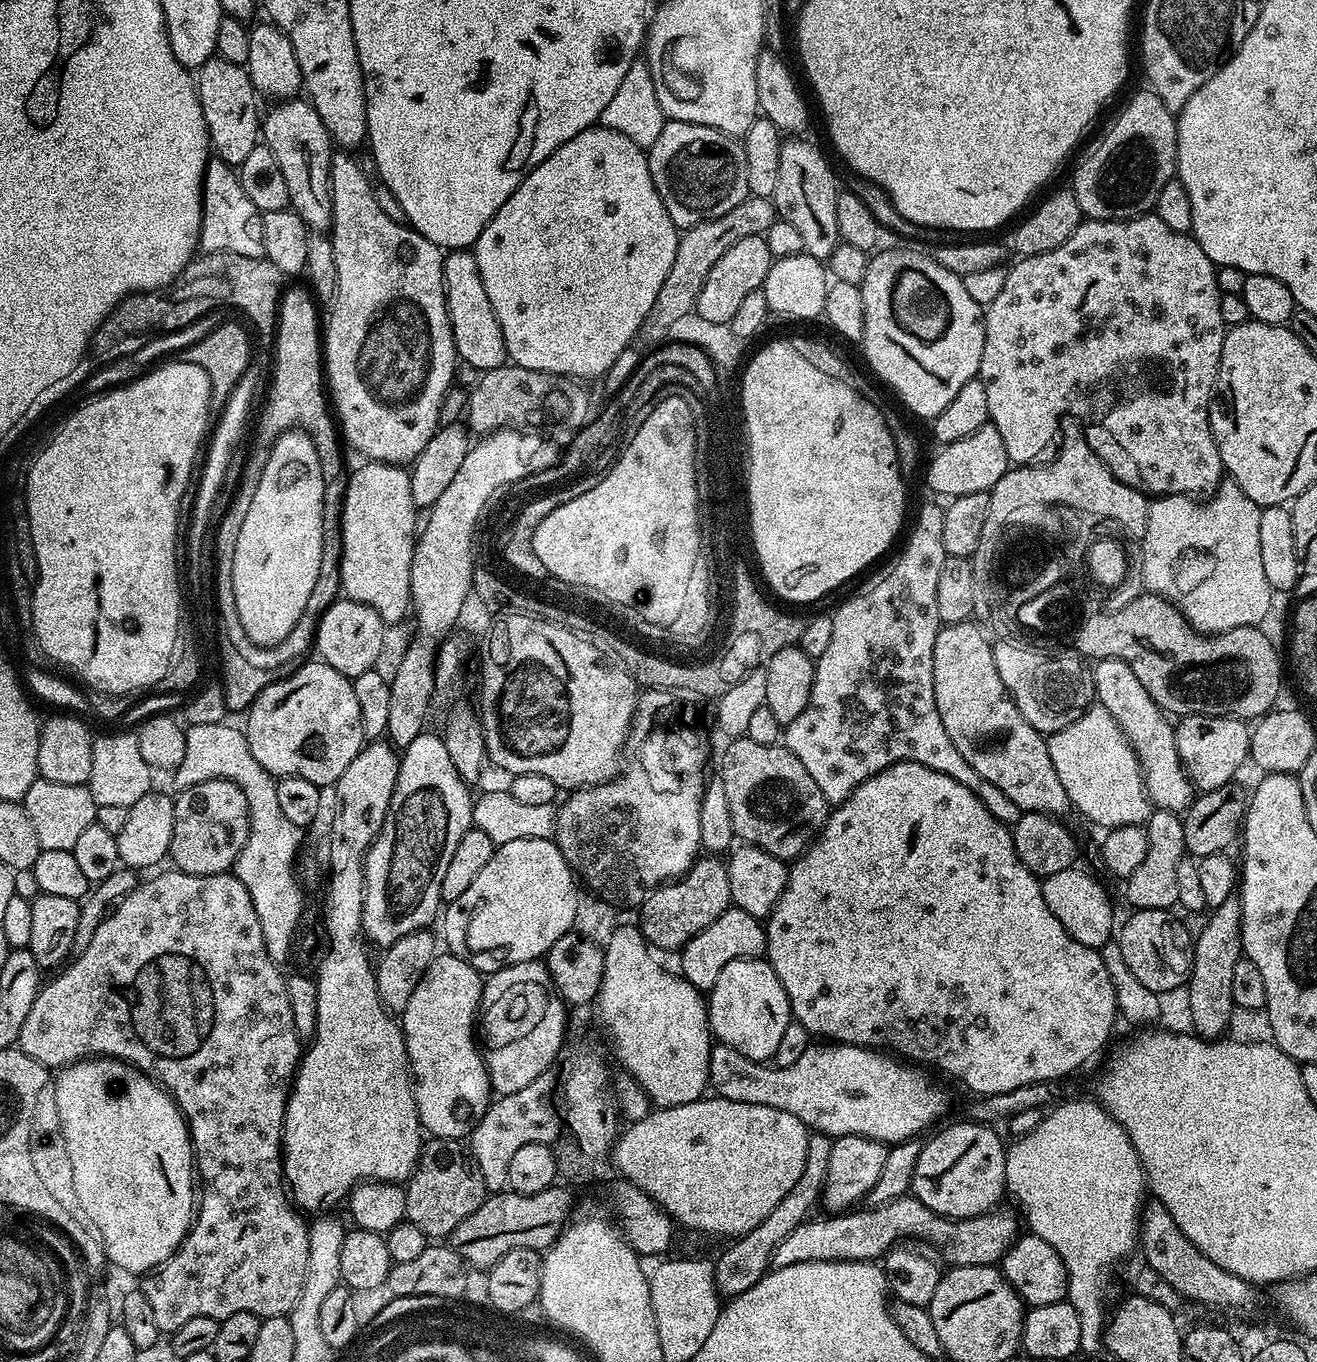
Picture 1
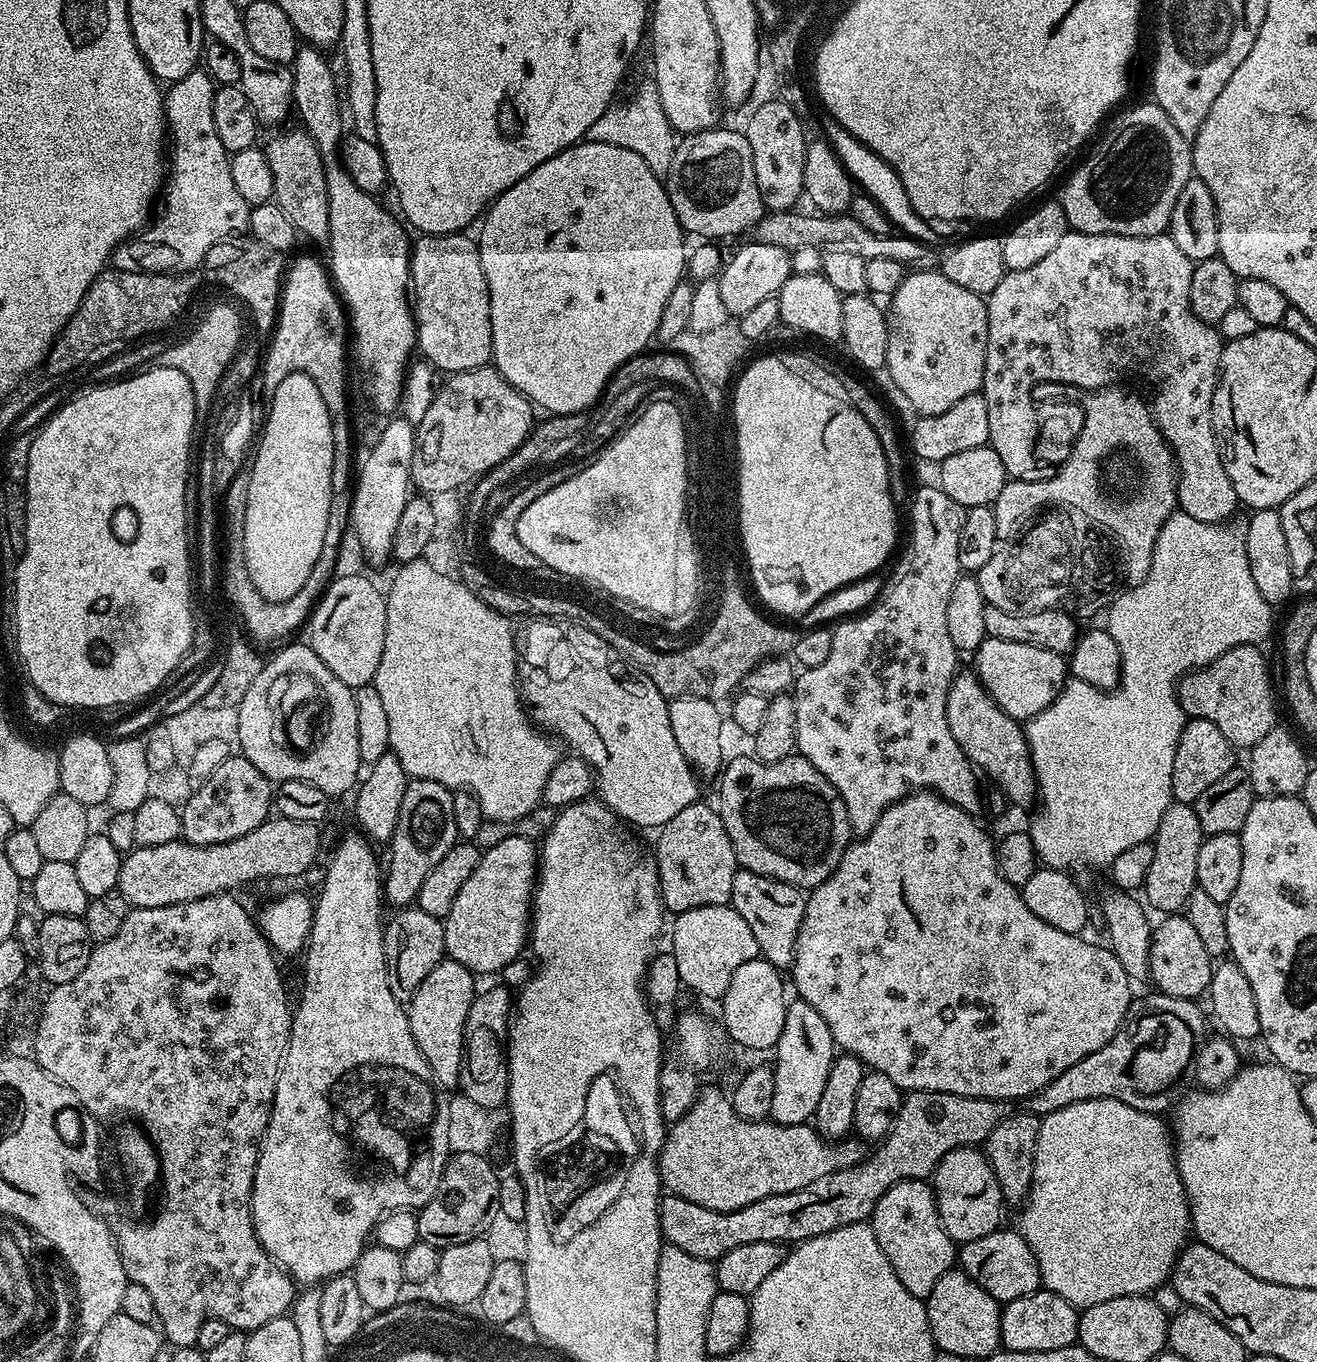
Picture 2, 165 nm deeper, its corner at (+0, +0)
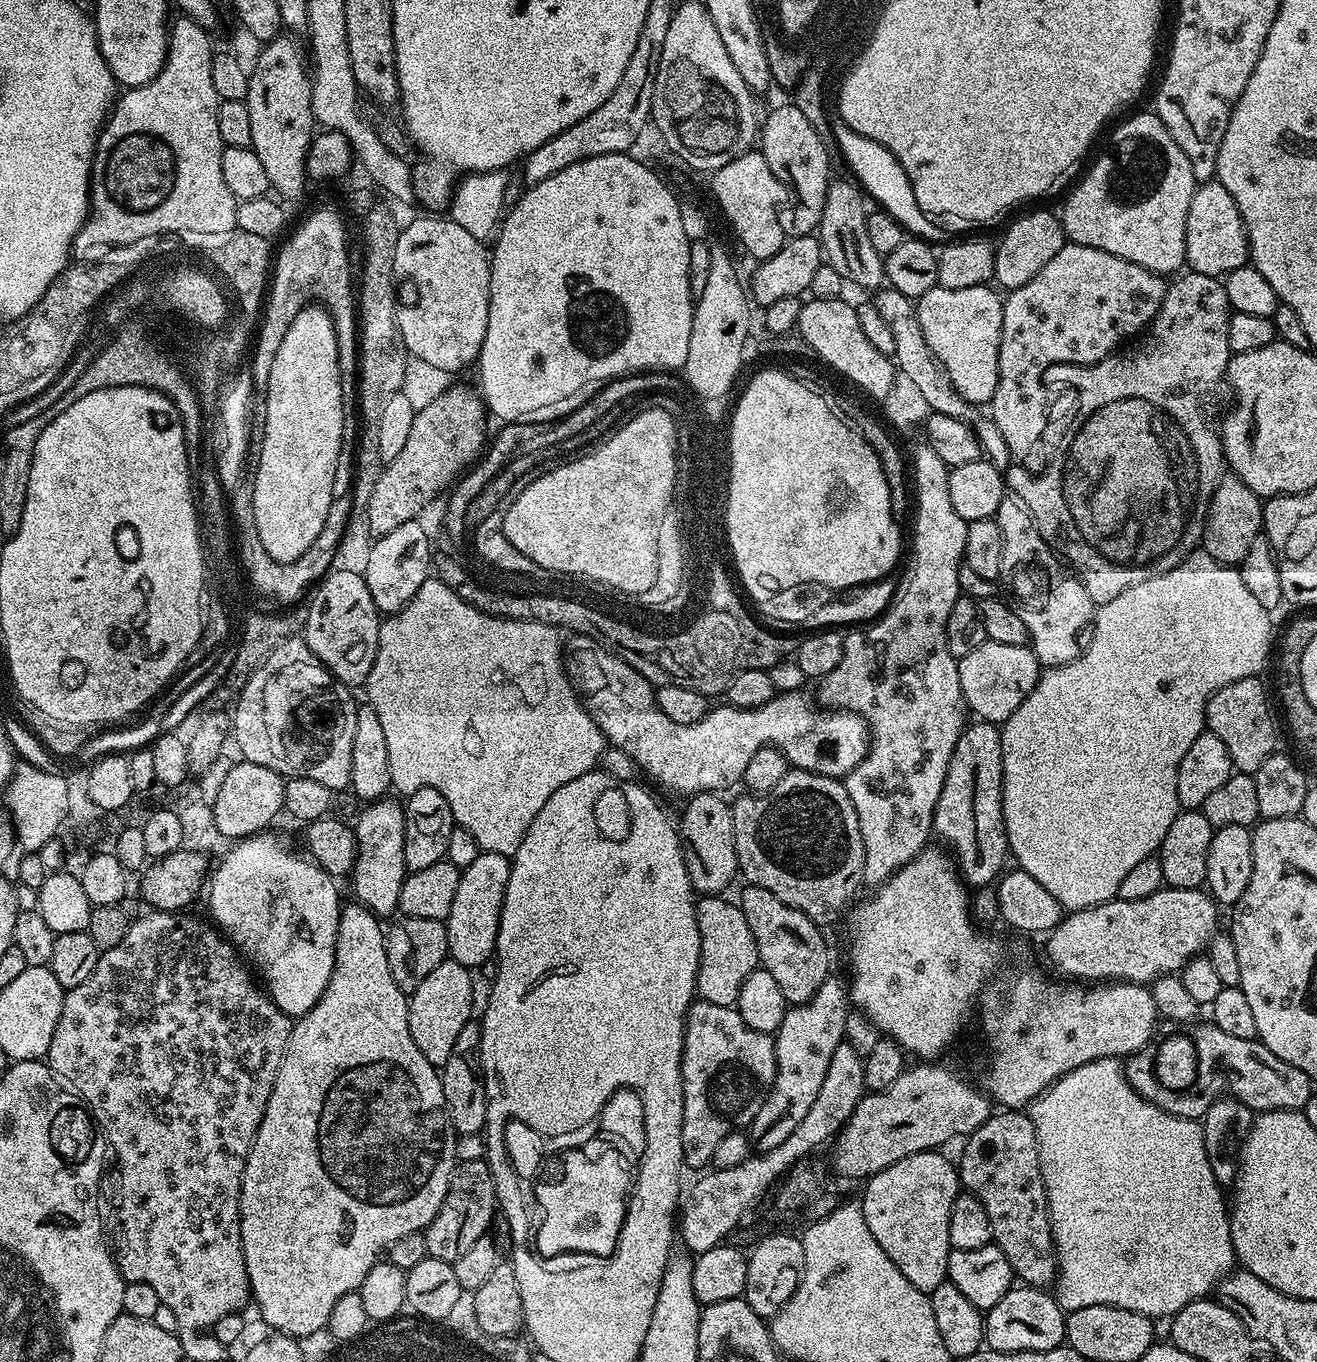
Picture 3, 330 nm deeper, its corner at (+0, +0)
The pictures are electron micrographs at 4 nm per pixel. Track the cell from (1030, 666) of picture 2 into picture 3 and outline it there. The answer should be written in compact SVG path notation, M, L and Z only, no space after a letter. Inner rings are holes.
M988 640L982 646L970 650L970 654L959 657L958 678L962 686L964 702L969 713L981 721L997 726L1022 706L1040 680L1042 666L1028 646L1002 646Z

